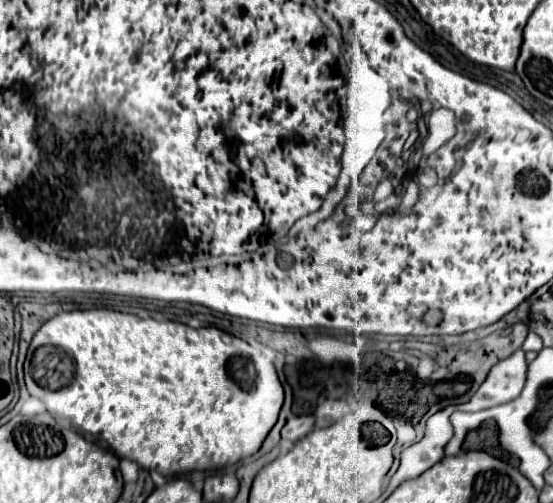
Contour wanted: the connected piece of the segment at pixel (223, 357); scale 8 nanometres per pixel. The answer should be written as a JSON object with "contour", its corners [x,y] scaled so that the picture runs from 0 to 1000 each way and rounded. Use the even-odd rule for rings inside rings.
{"contour":[[[157,614],[134,616],[125,622],[107,622],[63,662],[52,698],[49,698],[49,718],[45,718],[45,761],[52,785],[63,785],[74,793],[85,813],[103,825],[125,833],[136,849],[190,873],[212,909],[226,909],[244,917],[259,932],[284,932],[295,944],[316,944],[331,936],[371,936],[371,932],[392,932],[414,920],[429,920],[439,909],[450,909],[468,897],[476,873],[497,845],[508,805],[512,805],[512,765],[501,750],[501,738],[494,722],[476,710],[465,694],[458,694],[450,682],[439,674],[429,674],[407,658],[396,658],[392,650],[363,650],[363,654],[345,654],[342,646],[316,642],[316,638],[280,638],[280,634],[251,634],[248,626],[230,626],[201,614]],[[425,757],[461,757],[454,769],[439,769],[436,761]]]}

